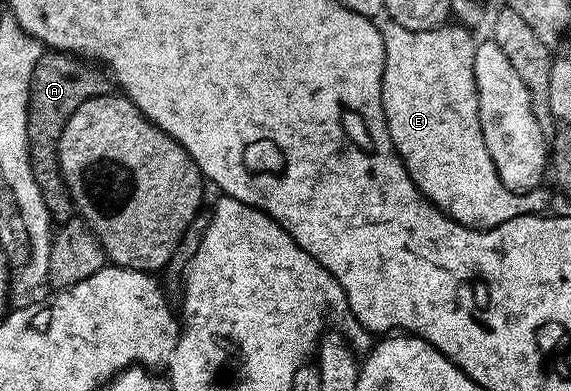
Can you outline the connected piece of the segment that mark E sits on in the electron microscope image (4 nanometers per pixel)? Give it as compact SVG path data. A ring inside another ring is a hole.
M388 19L385 22L382 25L384 74L380 98L390 139L420 194L453 221L471 229L493 229L506 223L506 219L518 219L518 215L543 214L548 205L547 188L531 189L528 193L510 192L502 179L498 179L490 151L486 151L486 139L482 139L482 123L478 115L478 87L474 79L477 38L472 38L468 34L471 32L460 23L445 23L430 31L410 31L397 21Z

